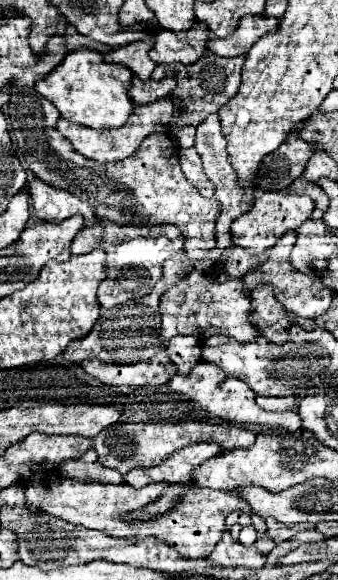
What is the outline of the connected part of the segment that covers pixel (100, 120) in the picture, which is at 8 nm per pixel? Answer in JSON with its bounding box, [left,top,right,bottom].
[37,47,135,129]

